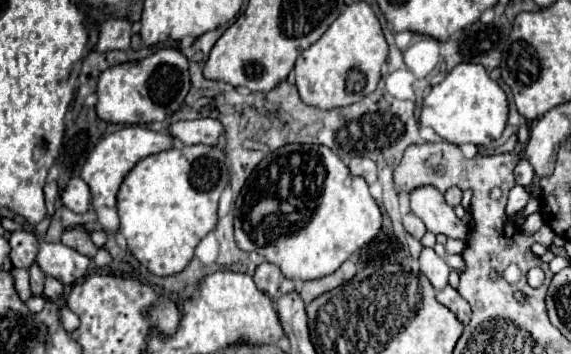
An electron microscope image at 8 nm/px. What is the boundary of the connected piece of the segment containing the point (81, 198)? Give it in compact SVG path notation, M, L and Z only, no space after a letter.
M71 178L61 192L63 206L67 206L73 212L87 212L89 200L91 200L91 194L87 190L87 184L81 178Z

